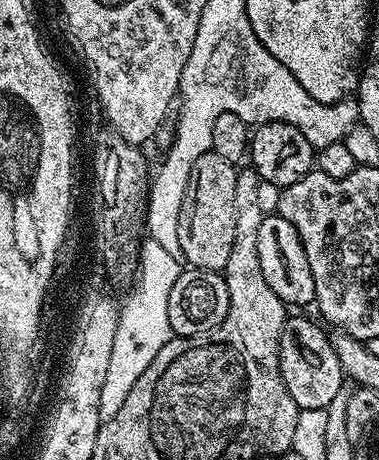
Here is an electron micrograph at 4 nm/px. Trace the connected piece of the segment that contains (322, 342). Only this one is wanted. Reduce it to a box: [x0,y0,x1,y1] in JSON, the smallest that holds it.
[279,317,342,411]

